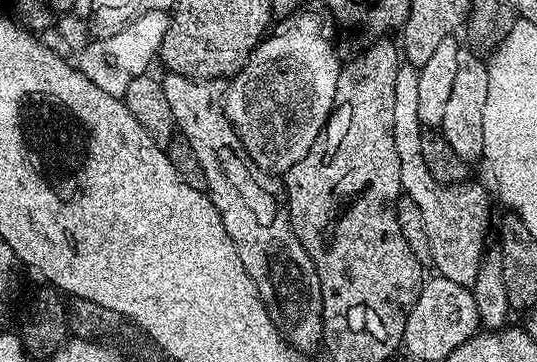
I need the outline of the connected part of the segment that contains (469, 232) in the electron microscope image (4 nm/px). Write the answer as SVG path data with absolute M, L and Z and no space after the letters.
M406 62L400 63L397 86L393 86L393 146L397 146L397 162L401 162L401 186L406 199L417 202L417 210L421 210L425 231L429 233L429 250L433 254L434 271L452 282L471 286L480 268L480 261L485 256L483 243L487 240L487 223L491 220L491 202L487 198L486 190L479 184L442 184L437 182L437 178L433 178L433 174L429 174L429 170L425 170L425 158L421 158L421 138L425 129L417 118L418 77L418 67Z

